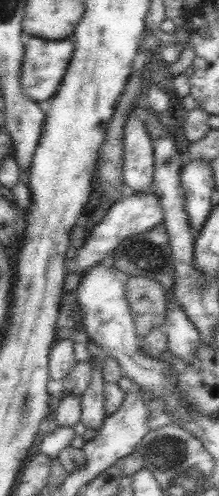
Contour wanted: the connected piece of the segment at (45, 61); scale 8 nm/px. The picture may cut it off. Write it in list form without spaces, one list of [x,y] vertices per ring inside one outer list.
[[[26,37],[23,62],[21,62],[21,87],[33,101],[45,105],[57,92],[67,72],[74,52],[73,39],[43,39]]]

